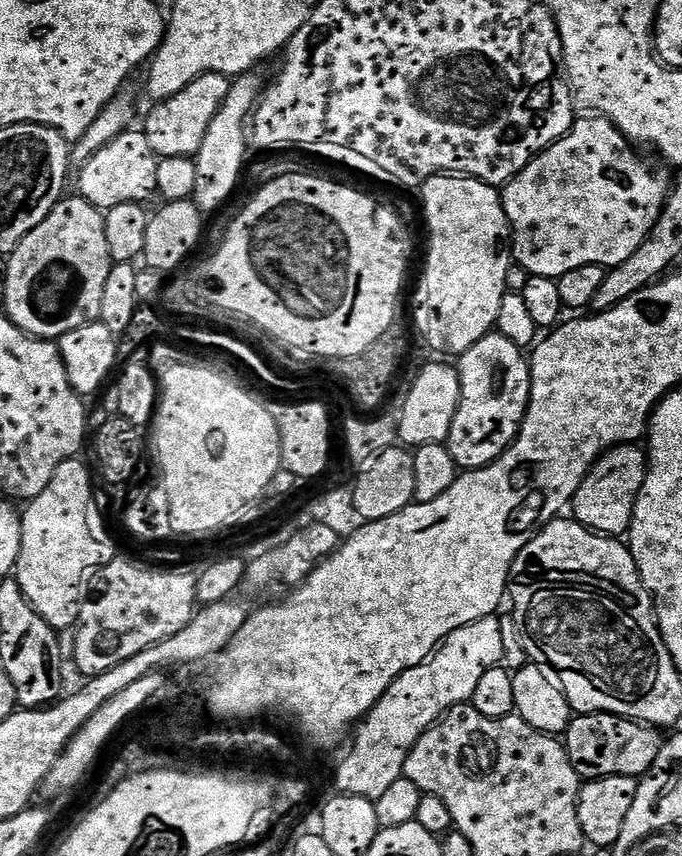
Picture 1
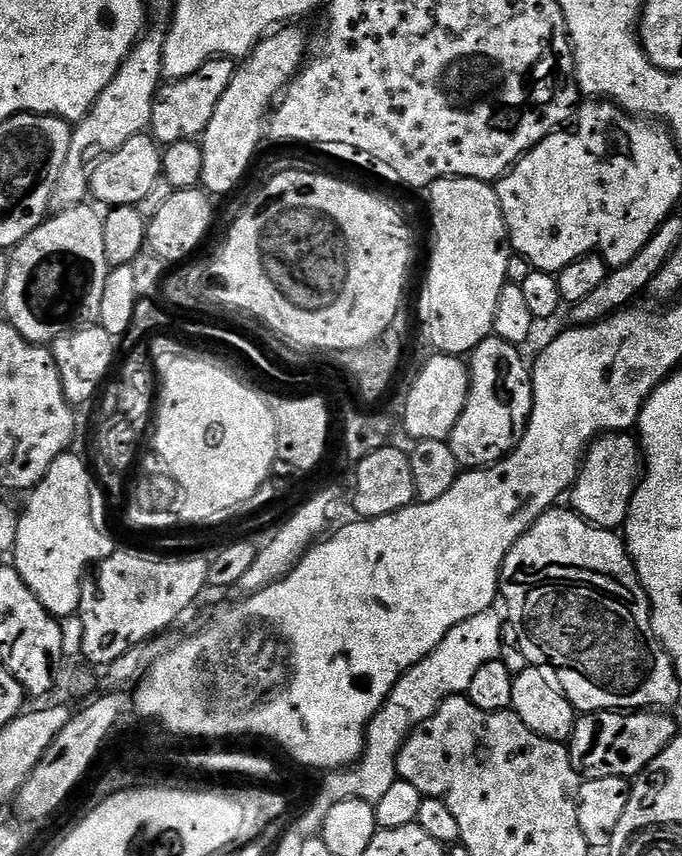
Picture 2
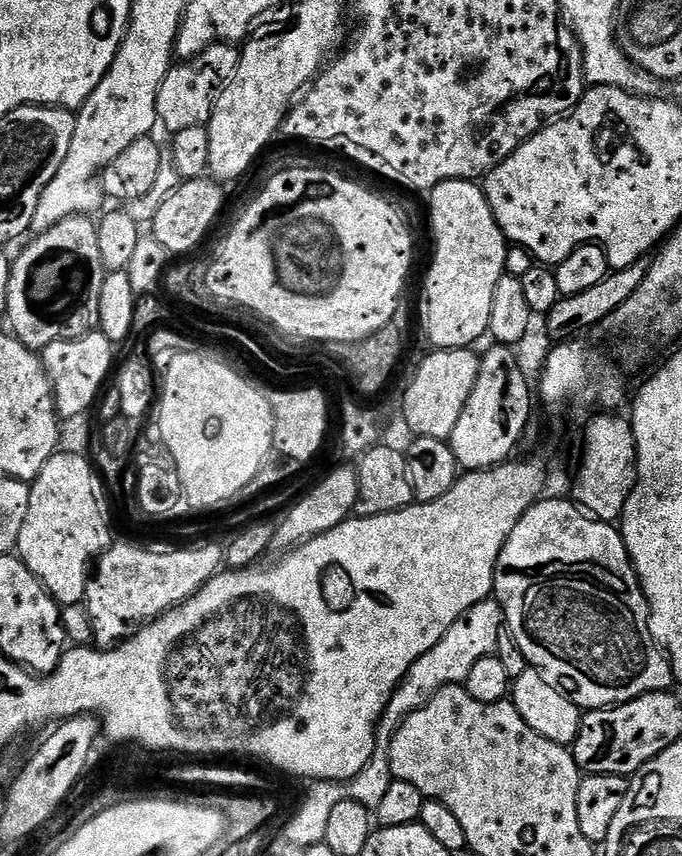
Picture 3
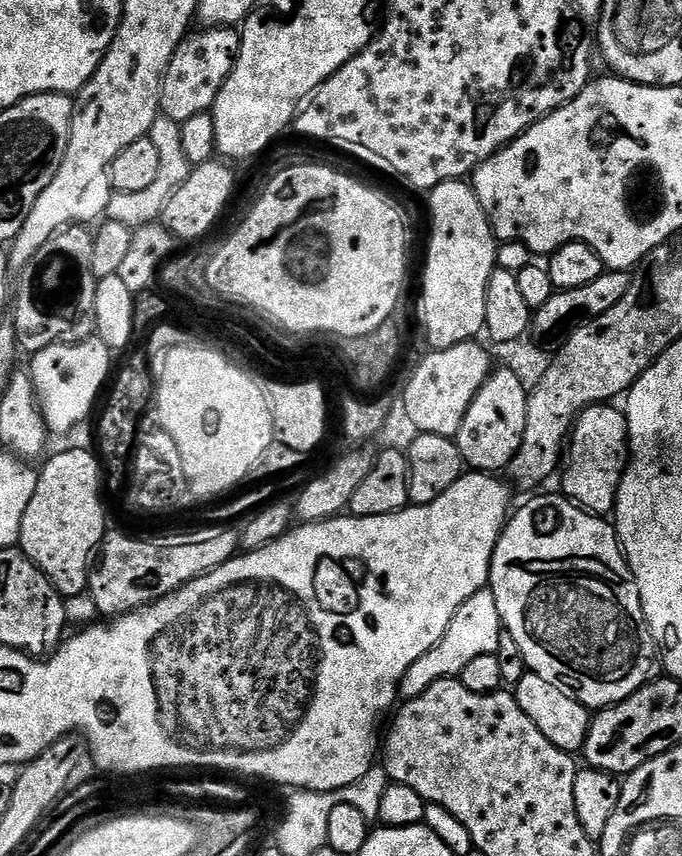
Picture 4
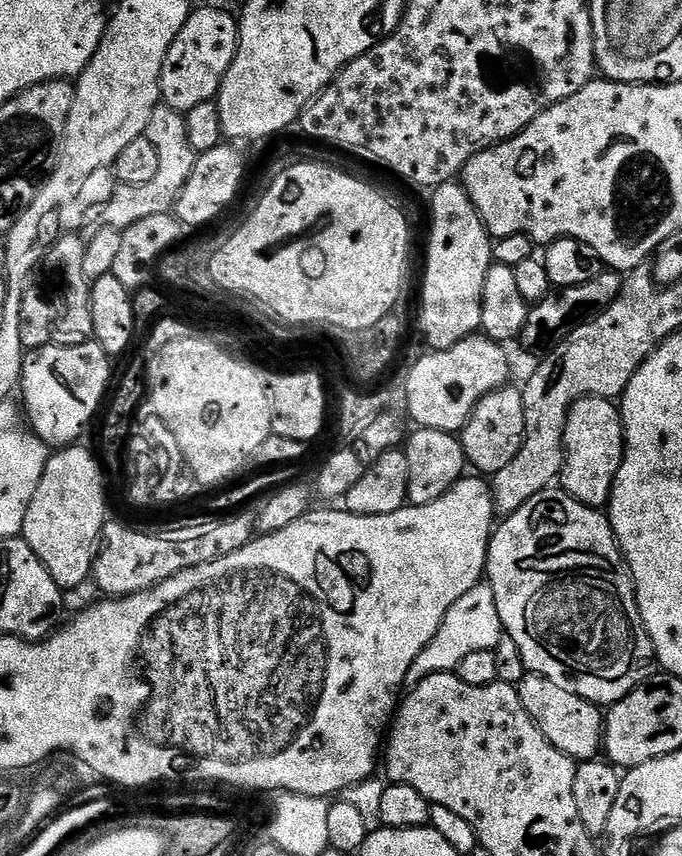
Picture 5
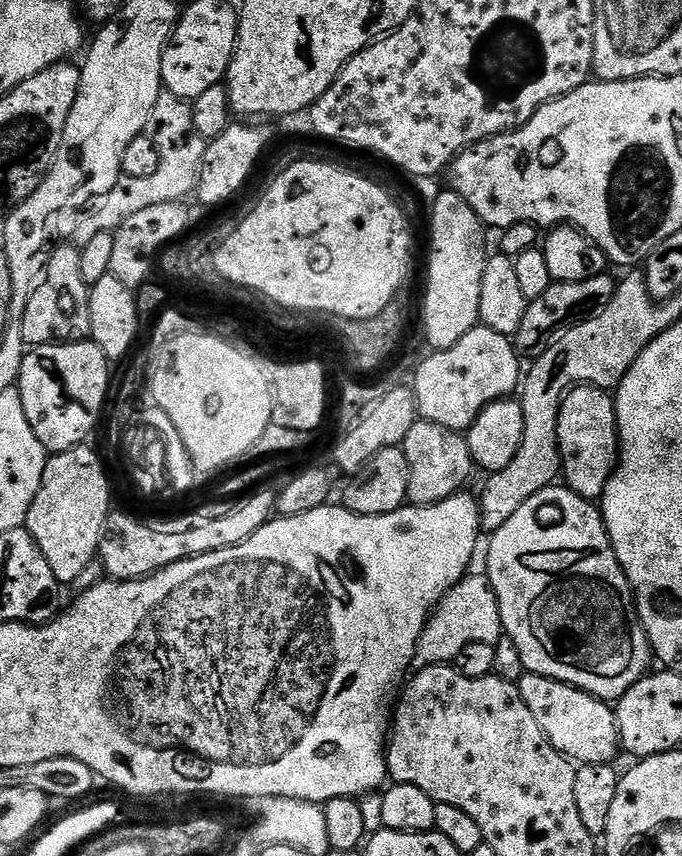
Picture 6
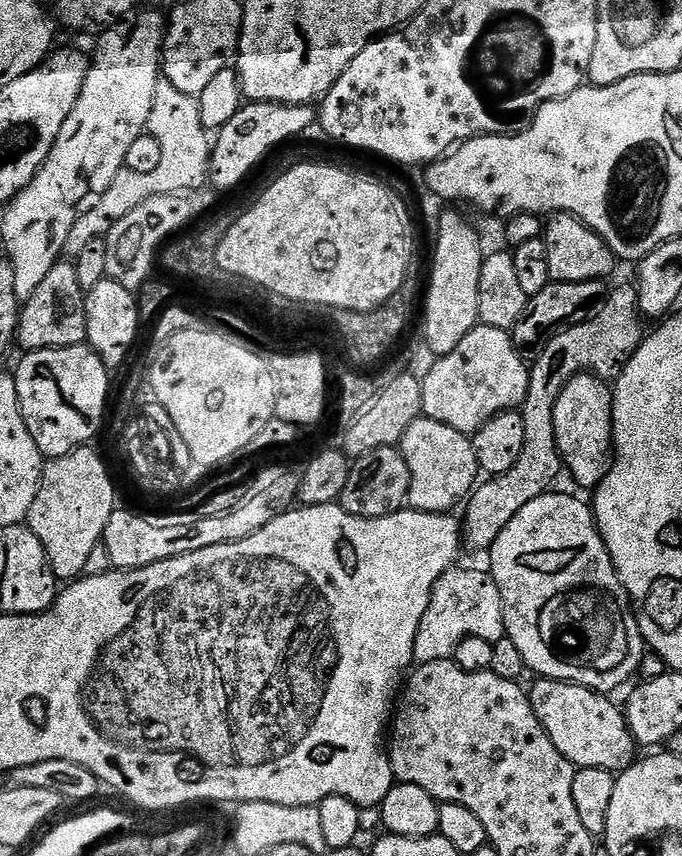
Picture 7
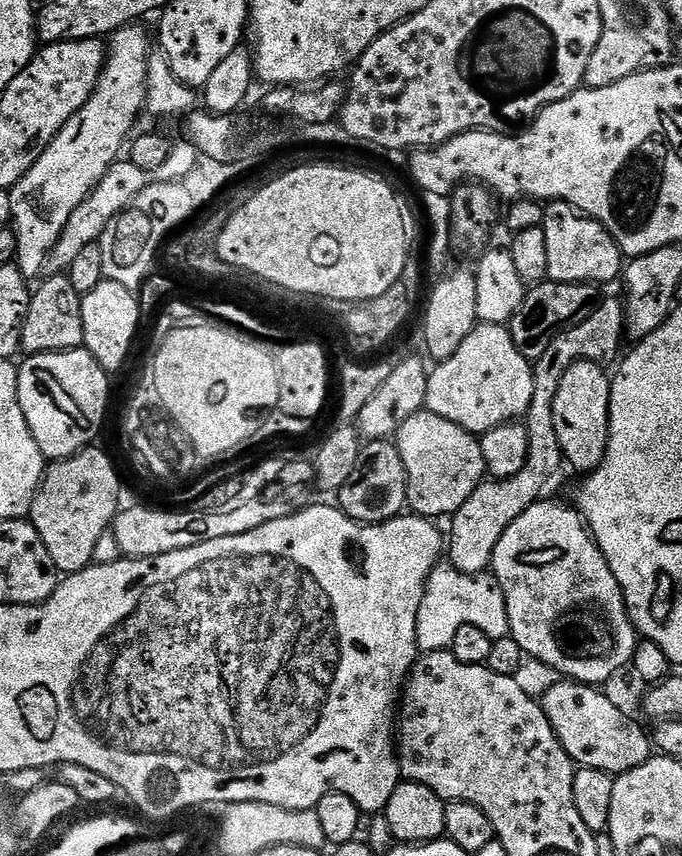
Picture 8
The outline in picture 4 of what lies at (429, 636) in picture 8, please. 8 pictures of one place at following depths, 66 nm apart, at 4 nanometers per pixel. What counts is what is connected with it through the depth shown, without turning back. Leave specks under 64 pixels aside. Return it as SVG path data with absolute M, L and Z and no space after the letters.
M491 587L483 588L478 594L474 594L474 598L458 606L458 614L454 614L444 637L433 648L426 650L426 654L422 654L422 658L418 658L418 662L414 662L410 670L406 670L398 689L399 695L404 700L418 698L426 690L430 690L434 682L459 677L473 658L482 658L482 654L496 655L501 631L498 602L494 602Z

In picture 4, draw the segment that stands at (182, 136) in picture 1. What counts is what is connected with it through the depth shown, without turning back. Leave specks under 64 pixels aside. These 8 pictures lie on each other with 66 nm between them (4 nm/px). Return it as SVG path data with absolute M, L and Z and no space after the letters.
M204 26L199 30L189 31L178 50L174 50L174 58L170 58L168 71L160 83L160 111L180 125L203 112L211 113L218 90L222 90L240 56L240 33L235 27Z

